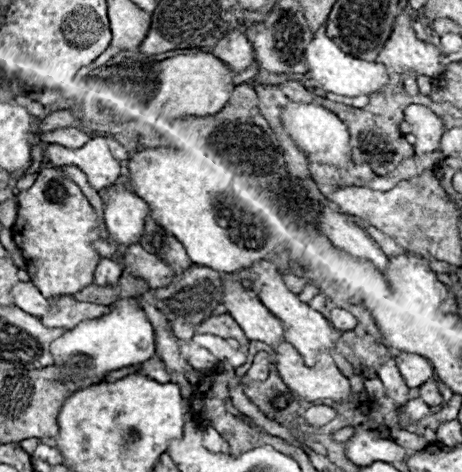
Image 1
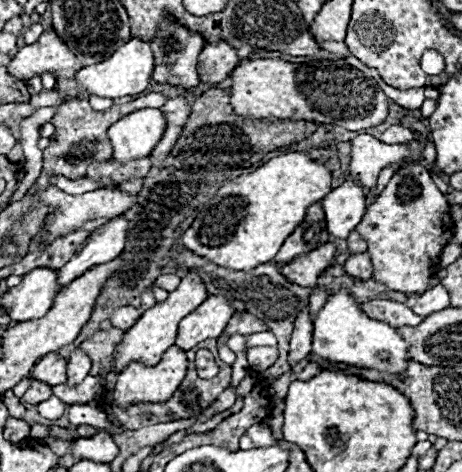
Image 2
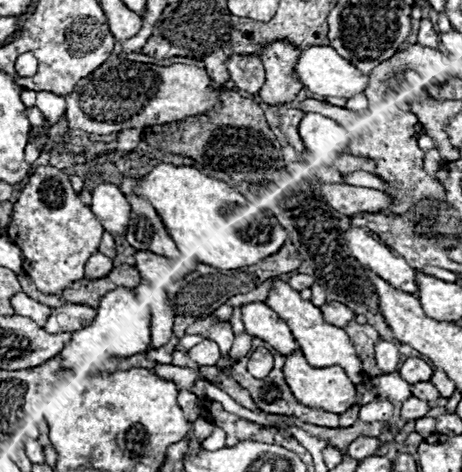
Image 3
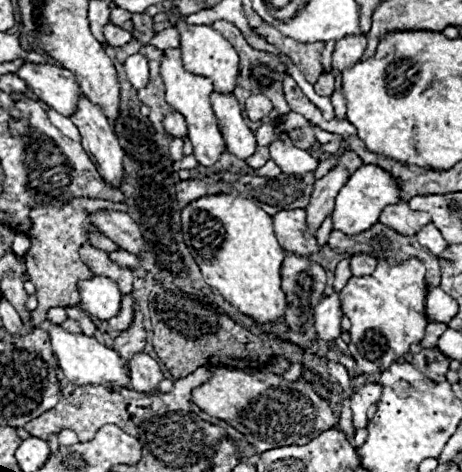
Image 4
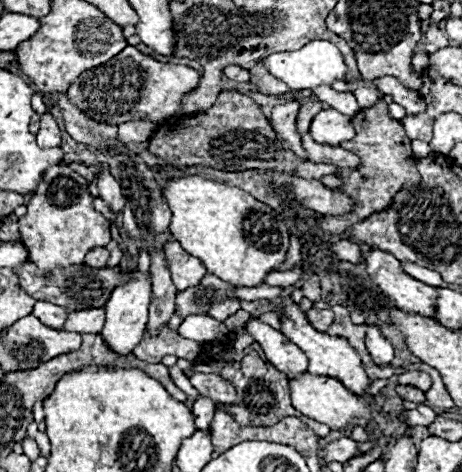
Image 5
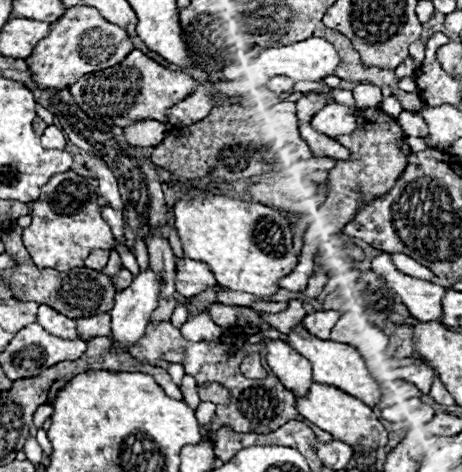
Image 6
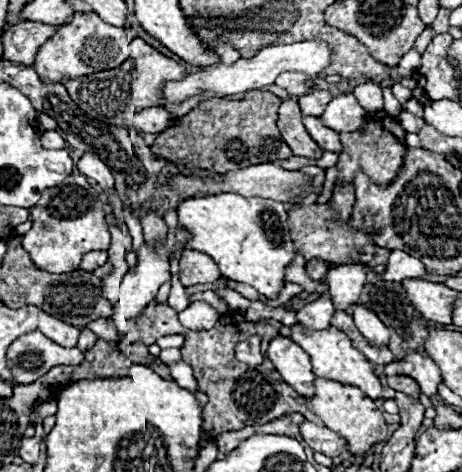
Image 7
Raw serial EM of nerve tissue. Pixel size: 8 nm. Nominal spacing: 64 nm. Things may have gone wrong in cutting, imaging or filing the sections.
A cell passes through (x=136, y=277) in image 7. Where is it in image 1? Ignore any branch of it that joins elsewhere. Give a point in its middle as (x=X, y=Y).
(x=96, y=348)

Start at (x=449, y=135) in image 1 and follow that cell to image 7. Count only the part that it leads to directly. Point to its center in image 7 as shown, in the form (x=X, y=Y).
(x=449, y=120)

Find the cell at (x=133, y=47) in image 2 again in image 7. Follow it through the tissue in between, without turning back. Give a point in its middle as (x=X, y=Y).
(x=311, y=58)

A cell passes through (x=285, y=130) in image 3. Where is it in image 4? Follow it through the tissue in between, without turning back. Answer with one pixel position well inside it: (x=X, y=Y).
(x=123, y=320)

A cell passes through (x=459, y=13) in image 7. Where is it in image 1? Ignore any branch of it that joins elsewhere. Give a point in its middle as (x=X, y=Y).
(x=452, y=43)

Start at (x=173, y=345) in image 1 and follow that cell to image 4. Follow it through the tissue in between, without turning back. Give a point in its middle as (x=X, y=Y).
(x=325, y=189)

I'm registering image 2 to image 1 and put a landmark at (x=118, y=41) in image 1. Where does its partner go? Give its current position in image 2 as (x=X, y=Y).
(x=338, y=44)

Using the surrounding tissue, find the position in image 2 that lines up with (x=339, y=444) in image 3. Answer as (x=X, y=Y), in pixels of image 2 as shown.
(x=126, y=447)

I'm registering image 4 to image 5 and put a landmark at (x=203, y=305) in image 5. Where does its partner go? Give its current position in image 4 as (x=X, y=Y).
(x=283, y=183)

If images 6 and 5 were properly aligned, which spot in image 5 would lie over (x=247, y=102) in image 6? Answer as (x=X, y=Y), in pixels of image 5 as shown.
(x=242, y=99)

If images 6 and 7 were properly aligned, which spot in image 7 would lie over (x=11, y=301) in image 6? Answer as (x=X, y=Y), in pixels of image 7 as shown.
(x=9, y=304)

